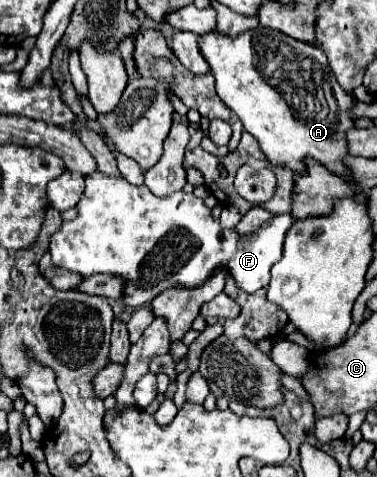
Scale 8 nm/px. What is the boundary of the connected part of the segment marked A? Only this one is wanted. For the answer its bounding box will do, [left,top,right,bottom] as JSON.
[198,27,354,175]

